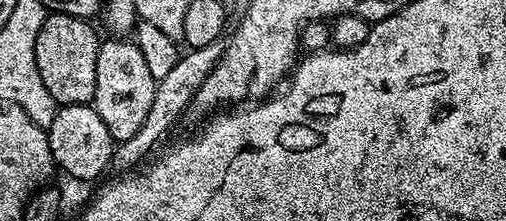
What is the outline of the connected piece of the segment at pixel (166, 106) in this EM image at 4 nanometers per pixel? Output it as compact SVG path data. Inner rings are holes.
M223 39L217 40L183 53L176 64L172 66L171 73L165 74L164 78L155 83L152 96L151 109L144 118L144 123L132 138L121 140L115 145L113 157L110 159L109 169L115 175L123 175L133 171L137 164L162 138L162 136L177 122L182 112L193 103L195 91L203 85L204 79L215 68L216 62L222 57L225 48Z

